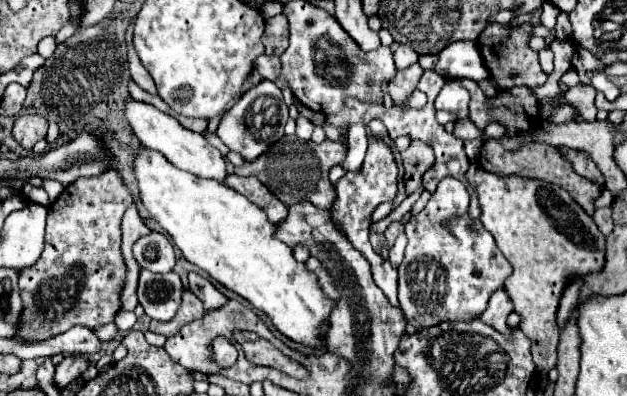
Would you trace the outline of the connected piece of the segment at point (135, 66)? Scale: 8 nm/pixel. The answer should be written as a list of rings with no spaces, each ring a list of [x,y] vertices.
[[[135,18],[131,20],[131,26],[127,28],[127,50],[129,50],[129,72],[131,72],[131,78],[147,92],[155,94],[155,86],[153,86],[153,78],[147,74],[145,66],[139,62],[139,56],[135,52],[135,46],[133,46],[133,22]]]

